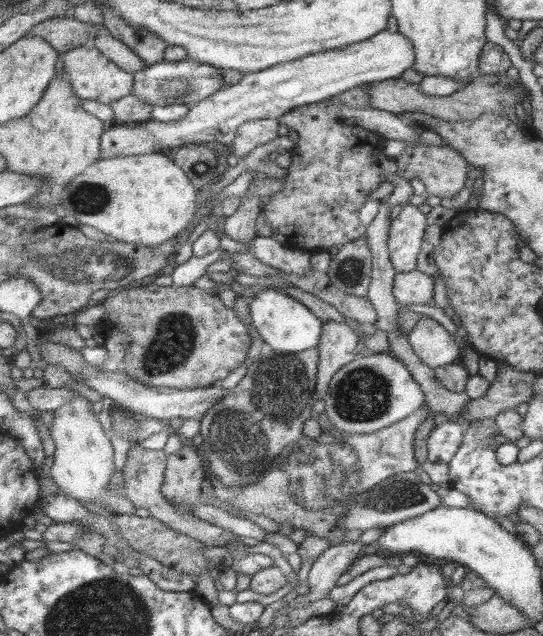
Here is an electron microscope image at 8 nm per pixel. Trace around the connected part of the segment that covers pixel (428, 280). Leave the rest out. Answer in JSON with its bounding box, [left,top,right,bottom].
[392,269,434,306]

